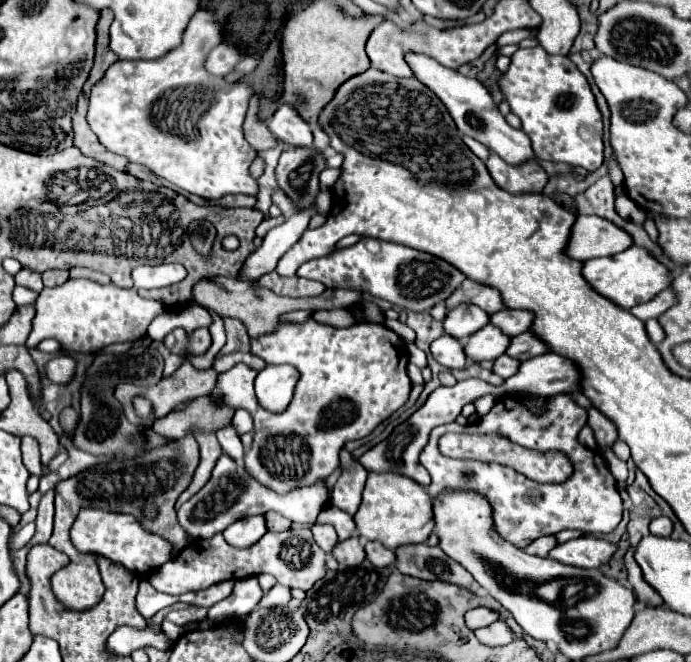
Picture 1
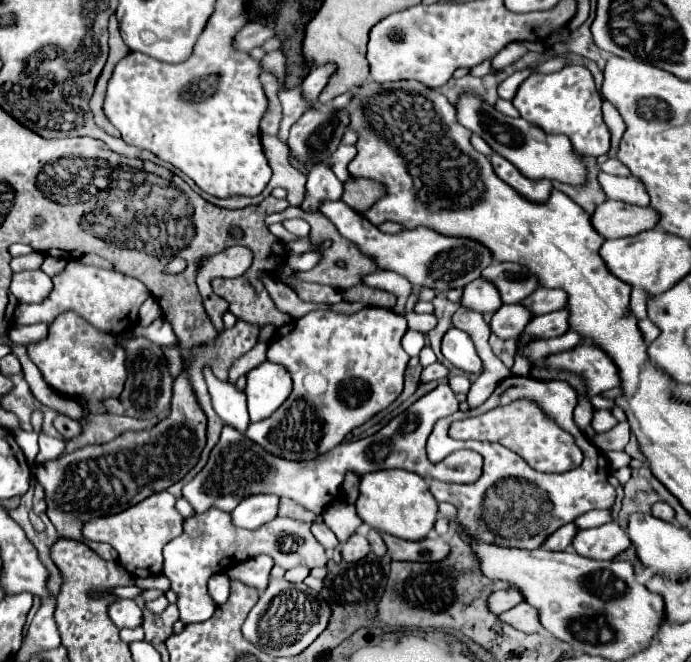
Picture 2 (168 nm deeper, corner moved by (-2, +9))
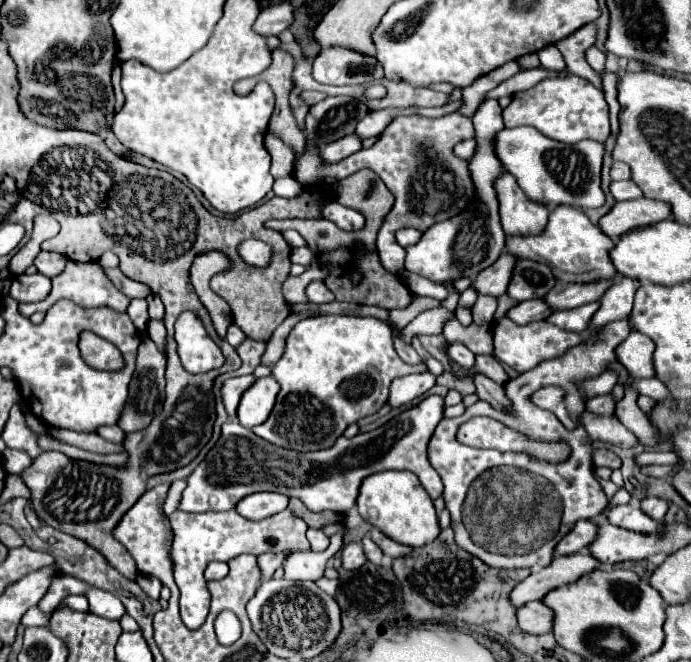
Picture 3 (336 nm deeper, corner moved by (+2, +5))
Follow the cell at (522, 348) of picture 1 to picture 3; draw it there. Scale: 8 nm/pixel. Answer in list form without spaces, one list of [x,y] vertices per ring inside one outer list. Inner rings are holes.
[[[591,302],[587,306],[581,308],[573,308],[573,310],[563,310],[563,312],[553,312],[547,322],[561,328],[561,330],[569,330],[569,332],[583,332],[591,320],[591,316],[595,314],[595,310],[599,308],[599,302]]]

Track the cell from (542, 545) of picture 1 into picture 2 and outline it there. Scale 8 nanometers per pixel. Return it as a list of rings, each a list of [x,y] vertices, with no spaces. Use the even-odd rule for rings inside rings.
[[[567,524],[567,526],[561,526],[555,534],[551,534],[547,540],[545,540],[545,544],[543,544],[543,548],[547,548],[547,550],[569,550],[571,548],[571,542],[573,542],[573,538],[575,538],[575,534],[577,534],[577,526],[575,524]]]

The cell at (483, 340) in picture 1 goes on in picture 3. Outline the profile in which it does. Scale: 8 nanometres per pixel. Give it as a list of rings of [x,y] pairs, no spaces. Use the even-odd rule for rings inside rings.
[[[527,300],[527,302],[519,302],[517,306],[509,308],[509,312],[505,314],[511,322],[515,324],[531,324],[537,320],[545,320],[553,310],[547,308],[547,304],[543,300]]]

